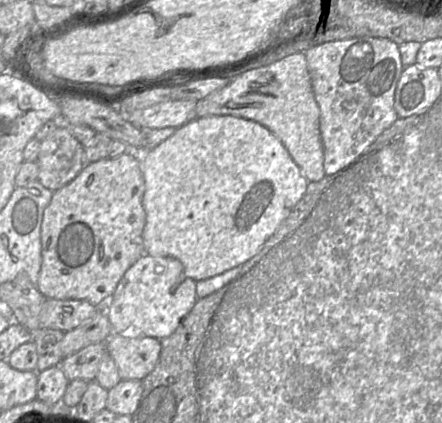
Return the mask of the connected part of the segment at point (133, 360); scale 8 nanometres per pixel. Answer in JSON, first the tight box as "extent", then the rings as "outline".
{"extent":[106,334,160,381],"outline":[[[112,334],[106,341],[121,380],[142,381],[154,369],[160,355],[160,340]]]}

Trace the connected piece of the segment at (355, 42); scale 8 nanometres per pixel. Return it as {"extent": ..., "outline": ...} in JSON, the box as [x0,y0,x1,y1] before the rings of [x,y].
{"extent":[305,37,401,175],"outline":[[[353,37],[320,43],[305,52],[319,108],[325,175],[343,171],[396,119],[394,94],[401,73],[399,45],[387,38]]]}

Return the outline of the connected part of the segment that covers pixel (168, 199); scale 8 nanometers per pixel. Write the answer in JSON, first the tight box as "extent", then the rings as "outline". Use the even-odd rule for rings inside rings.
{"extent":[141,115,308,281],"outline":[[[217,115],[195,118],[176,129],[165,141],[142,154],[141,171],[145,183],[143,207],[146,223],[143,229],[145,255],[173,257],[181,261],[185,275],[194,281],[205,280],[244,264],[255,256],[265,241],[277,230],[294,206],[303,197],[308,181],[293,163],[279,139],[263,125],[233,115]]]}

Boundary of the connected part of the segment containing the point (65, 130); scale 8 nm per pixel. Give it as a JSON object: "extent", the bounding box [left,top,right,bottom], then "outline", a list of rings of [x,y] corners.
{"extent":[38,125,86,192],"outline":[[[59,125],[41,141],[38,181],[55,192],[70,183],[86,164],[85,148],[67,125]]]}

